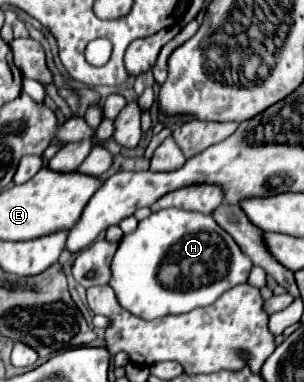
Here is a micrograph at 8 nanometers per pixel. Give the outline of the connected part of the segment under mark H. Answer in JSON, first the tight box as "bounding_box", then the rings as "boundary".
{"bounding_box":[109,209,251,319],"boundary":[[[163,209],[139,221],[137,231],[121,239],[111,263],[109,285],[113,287],[121,307],[141,319],[155,319],[165,315],[187,313],[191,309],[215,303],[225,291],[239,283],[245,283],[251,267],[251,261],[245,259],[231,235],[227,235],[227,231],[223,231],[213,217],[179,209]]]}

